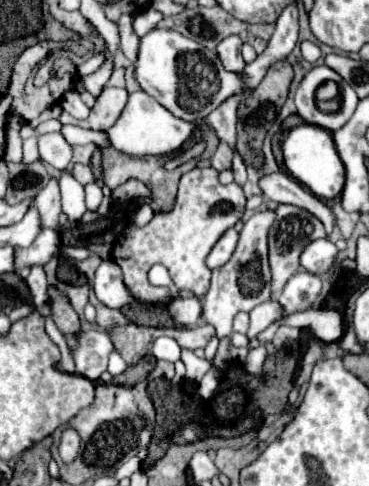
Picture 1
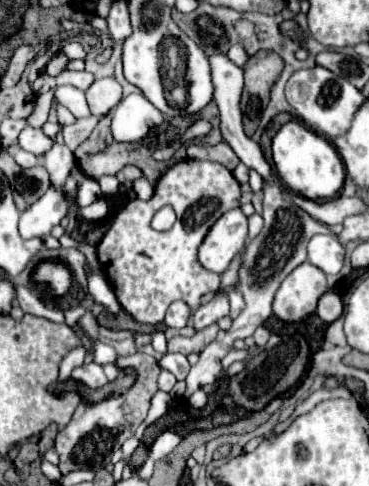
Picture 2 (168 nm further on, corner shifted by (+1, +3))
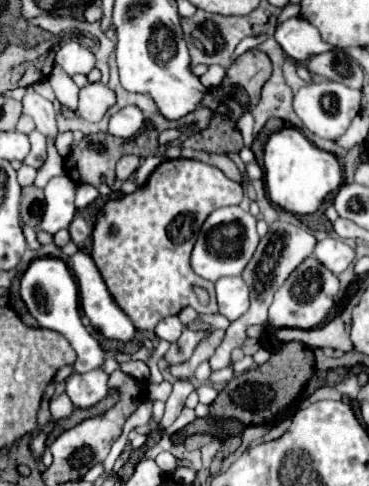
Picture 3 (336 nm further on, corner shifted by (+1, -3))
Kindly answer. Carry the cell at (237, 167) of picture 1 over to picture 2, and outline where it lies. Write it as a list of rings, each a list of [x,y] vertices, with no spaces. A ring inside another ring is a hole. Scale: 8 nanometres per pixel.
[[[129,94],[115,106],[111,120],[111,132],[117,142],[137,142],[153,126],[163,124],[163,114],[143,94]]]

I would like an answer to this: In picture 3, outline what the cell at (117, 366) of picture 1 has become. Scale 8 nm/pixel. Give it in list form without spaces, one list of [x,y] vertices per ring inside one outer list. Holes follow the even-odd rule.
[[[37,258],[37,260],[33,260],[31,266],[27,268],[27,272],[21,276],[19,294],[21,294],[27,310],[39,320],[41,328],[49,328],[49,330],[61,332],[71,342],[71,346],[77,352],[75,366],[73,368],[69,368],[69,366],[61,368],[55,374],[57,382],[63,380],[63,378],[67,378],[67,374],[71,370],[91,372],[91,370],[97,370],[97,368],[103,366],[103,362],[105,362],[105,350],[97,342],[97,338],[93,338],[87,332],[87,328],[81,322],[79,308],[77,308],[77,282],[71,276],[71,272],[69,272],[69,268],[67,268],[67,264],[63,260],[59,260],[59,258]]]

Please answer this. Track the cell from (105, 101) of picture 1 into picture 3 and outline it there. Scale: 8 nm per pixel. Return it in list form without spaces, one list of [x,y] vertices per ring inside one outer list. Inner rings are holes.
[[[101,82],[87,84],[79,92],[79,116],[87,122],[99,122],[115,102],[117,94],[109,86]]]

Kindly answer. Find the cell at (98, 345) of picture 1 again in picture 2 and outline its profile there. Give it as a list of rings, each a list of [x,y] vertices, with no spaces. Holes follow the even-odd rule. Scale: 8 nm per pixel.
[[[83,364],[79,368],[73,370],[73,376],[71,376],[77,384],[85,384],[89,388],[101,388],[105,386],[109,380],[105,378],[103,374],[103,368],[99,364]]]

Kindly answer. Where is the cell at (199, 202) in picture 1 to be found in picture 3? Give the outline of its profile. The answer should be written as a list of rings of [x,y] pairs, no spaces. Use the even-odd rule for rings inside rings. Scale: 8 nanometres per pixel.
[[[167,160],[161,162],[155,172],[149,176],[145,186],[133,194],[123,196],[121,200],[111,200],[105,204],[105,210],[99,214],[93,230],[93,250],[91,256],[113,296],[117,306],[131,318],[133,326],[139,330],[153,330],[159,320],[171,314],[179,314],[185,306],[195,308],[197,314],[217,314],[215,284],[197,276],[189,264],[191,250],[197,242],[203,222],[207,216],[221,208],[233,206],[243,200],[243,186],[229,180],[219,168],[197,162],[197,160]],[[195,286],[207,288],[211,300],[207,306],[201,306],[195,296]]]

